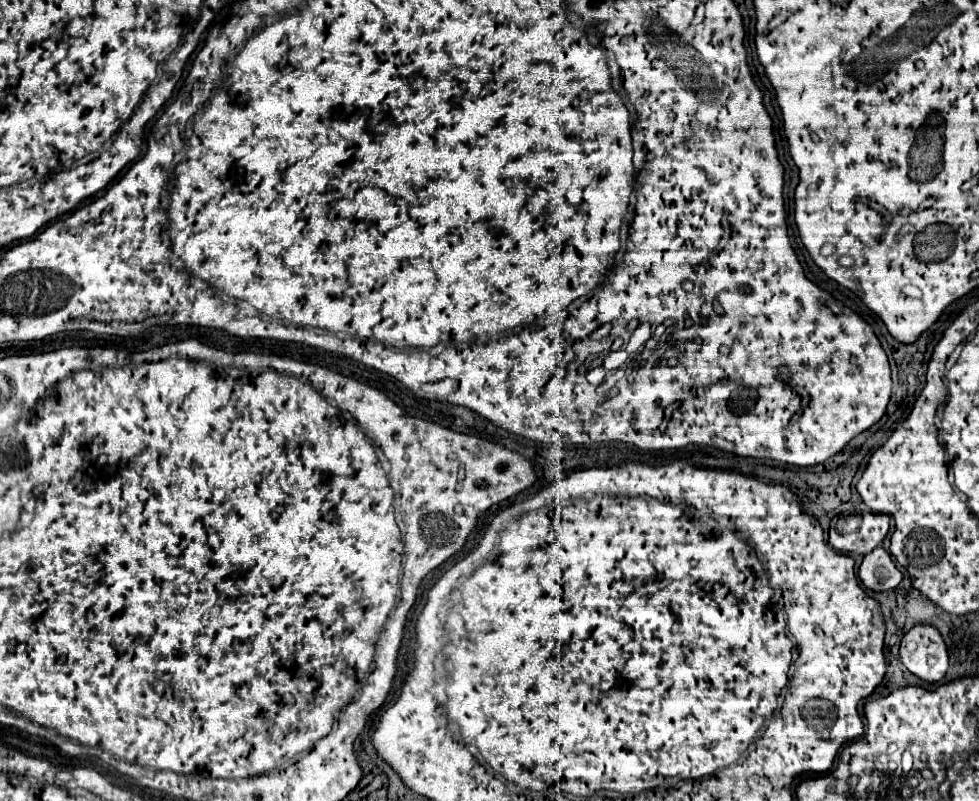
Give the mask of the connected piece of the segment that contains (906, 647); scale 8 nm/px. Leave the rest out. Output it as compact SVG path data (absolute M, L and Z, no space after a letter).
M915 626L901 640L903 666L923 682L939 682L949 664L947 646L933 626Z

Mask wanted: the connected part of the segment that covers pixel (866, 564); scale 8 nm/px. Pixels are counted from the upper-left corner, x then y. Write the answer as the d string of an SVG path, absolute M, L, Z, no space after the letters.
M877 546L863 558L863 564L859 568L859 580L865 588L873 592L885 592L897 588L903 580L903 574L895 566L895 562L891 562L891 556L883 550L883 546Z

